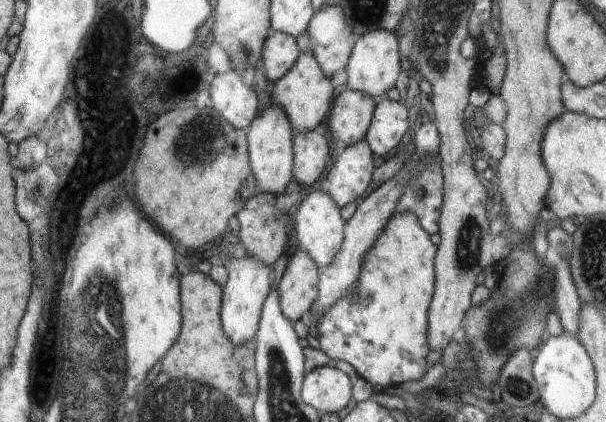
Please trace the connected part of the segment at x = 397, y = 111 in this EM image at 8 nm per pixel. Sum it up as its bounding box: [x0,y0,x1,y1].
[365,96,408,156]

